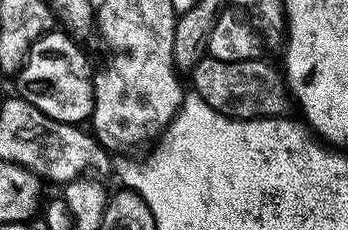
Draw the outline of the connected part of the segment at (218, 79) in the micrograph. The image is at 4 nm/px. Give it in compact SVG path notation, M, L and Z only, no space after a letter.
M205 57L189 71L194 93L209 104L218 114L227 118L274 118L282 115L289 106L285 95L285 82L273 67L263 58L250 58L240 62L226 62Z

